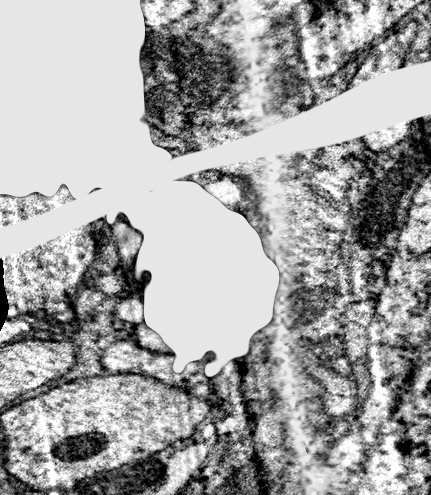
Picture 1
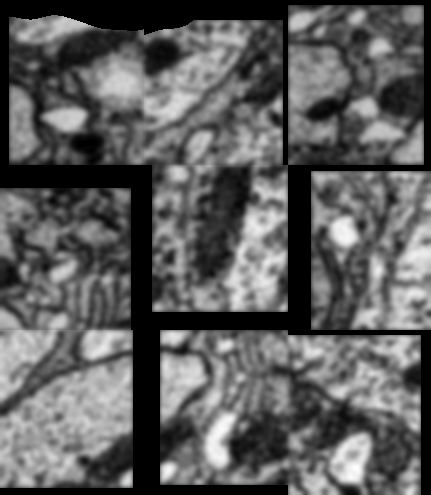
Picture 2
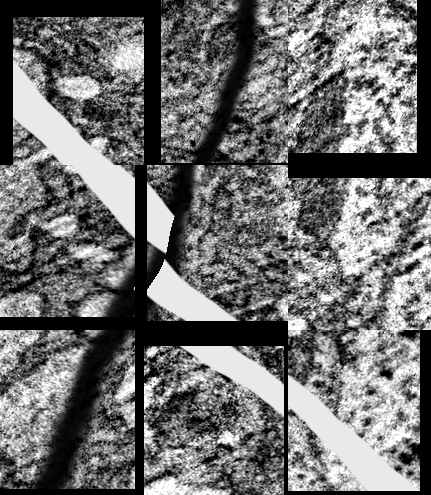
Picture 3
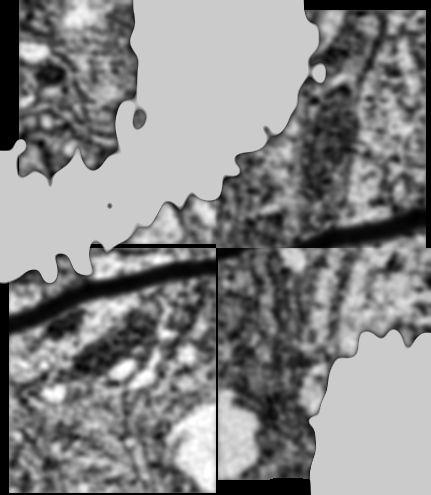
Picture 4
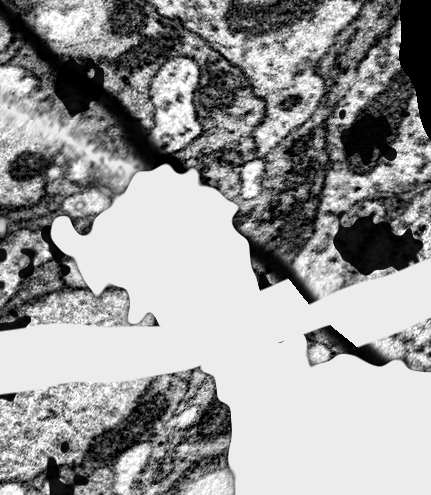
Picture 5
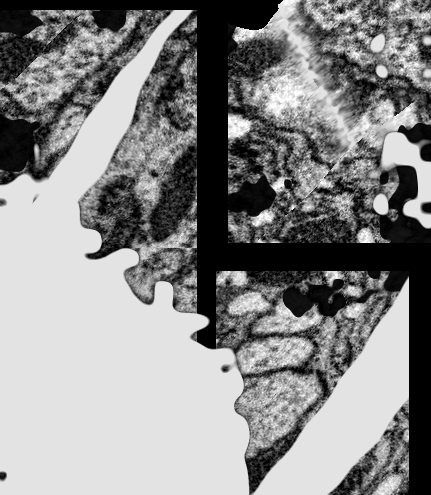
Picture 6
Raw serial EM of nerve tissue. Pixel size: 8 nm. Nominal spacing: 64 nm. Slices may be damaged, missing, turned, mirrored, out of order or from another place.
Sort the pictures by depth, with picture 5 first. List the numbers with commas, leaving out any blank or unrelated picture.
5, 6, 2, 3, 4, 1

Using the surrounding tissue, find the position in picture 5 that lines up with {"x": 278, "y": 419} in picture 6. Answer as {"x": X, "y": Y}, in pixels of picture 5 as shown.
{"x": 130, "y": 388}

